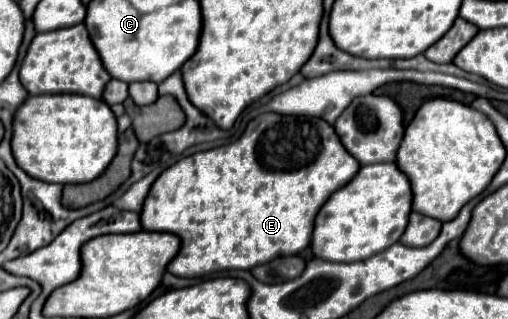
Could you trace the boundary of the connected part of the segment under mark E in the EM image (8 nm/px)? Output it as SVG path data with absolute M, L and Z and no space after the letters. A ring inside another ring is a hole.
M264 113L264 115L254 117L248 123L248 127L244 129L242 137L236 139L234 143L222 145L222 147L216 147L210 151L200 151L192 157L184 157L178 163L174 163L172 167L168 167L166 171L162 171L162 175L154 181L150 195L146 195L146 203L144 203L142 213L140 213L140 223L142 223L144 231L166 231L166 233L174 233L180 237L180 251L168 263L168 271L176 277L204 277L210 273L220 273L220 271L230 271L230 269L252 269L256 265L270 263L276 257L296 255L296 253L304 251L310 245L310 231L314 229L314 215L318 213L322 203L326 203L326 199L332 195L332 191L338 191L338 187L348 183L356 175L358 169L360 169L358 161L342 147L334 127L328 125L324 119Z

